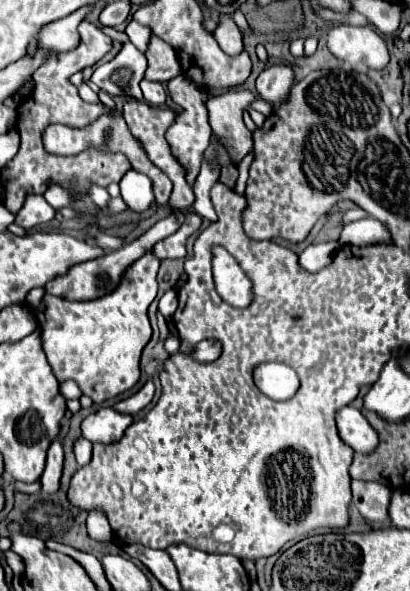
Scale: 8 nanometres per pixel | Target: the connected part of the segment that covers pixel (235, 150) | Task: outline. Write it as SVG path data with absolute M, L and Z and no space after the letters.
M228 90L208 98L210 126L214 134L220 134L230 156L238 164L252 150L252 132L242 122L242 110L256 98L250 90Z

